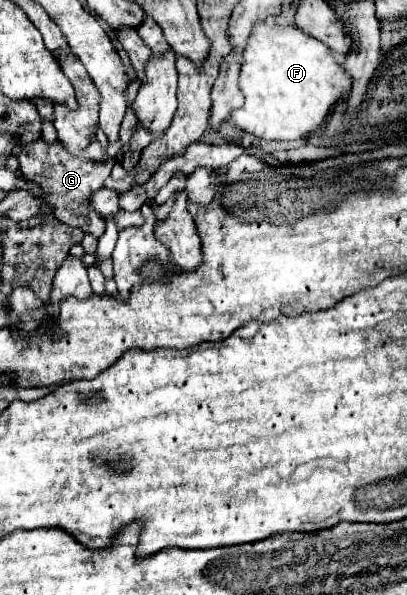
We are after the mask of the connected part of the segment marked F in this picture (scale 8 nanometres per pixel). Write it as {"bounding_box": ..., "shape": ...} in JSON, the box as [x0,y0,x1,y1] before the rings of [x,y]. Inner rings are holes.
{"bounding_box":[230,22,352,142],"shape":[[[258,22],[244,50],[238,86],[246,102],[232,112],[230,120],[256,138],[290,142],[314,132],[330,110],[350,96],[352,76],[344,72],[326,44],[300,28]]]}

